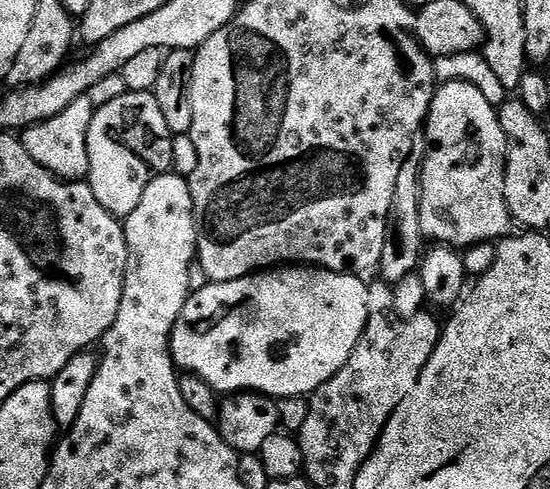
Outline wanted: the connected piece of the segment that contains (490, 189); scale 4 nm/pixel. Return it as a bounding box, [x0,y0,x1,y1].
[419,82,513,248]

